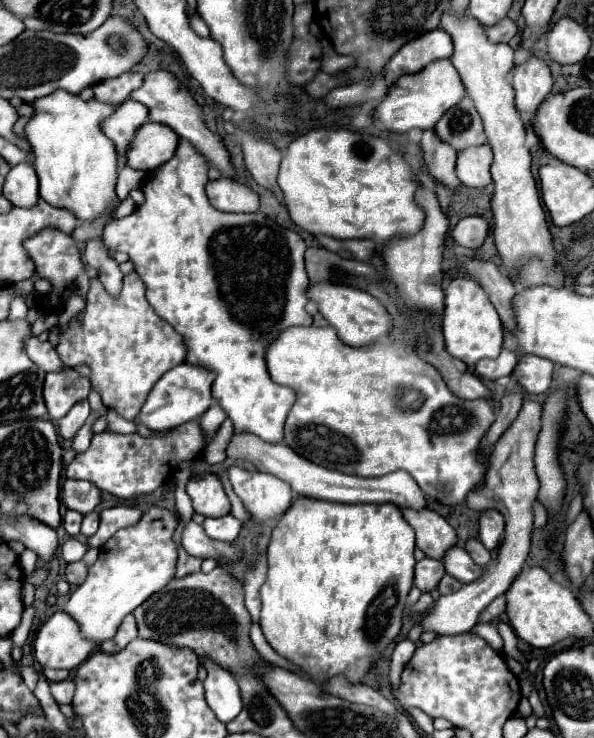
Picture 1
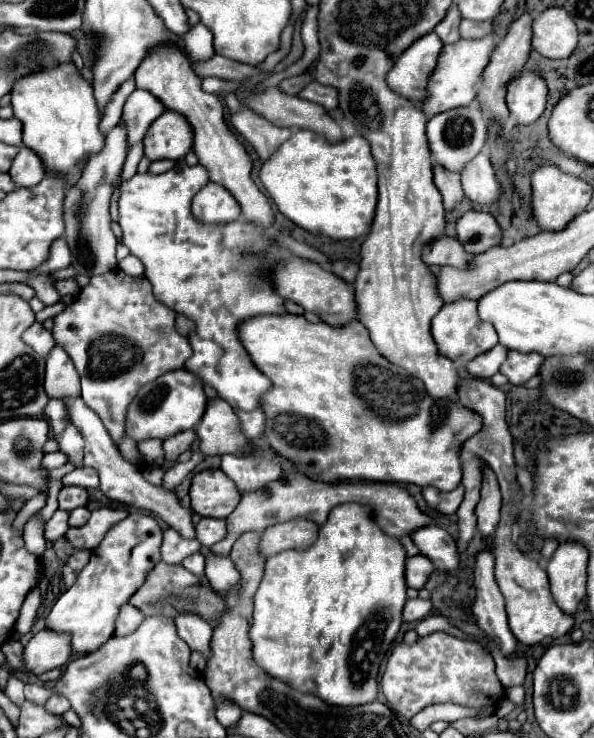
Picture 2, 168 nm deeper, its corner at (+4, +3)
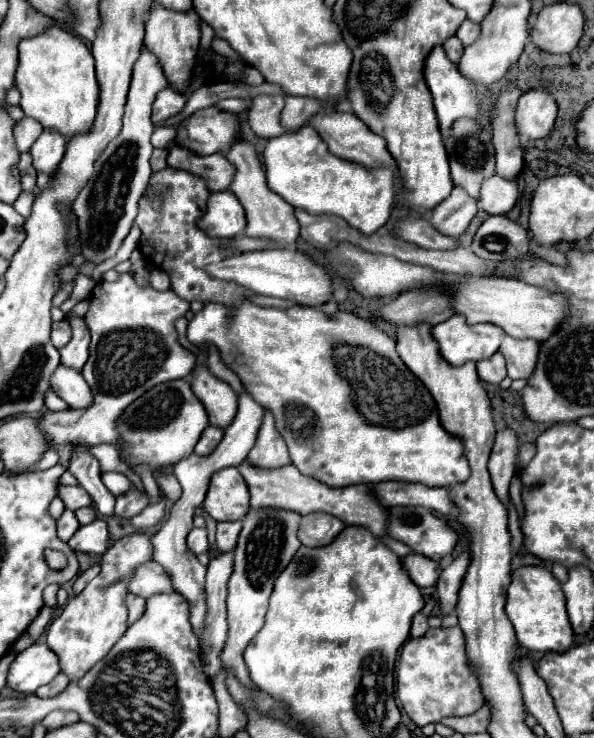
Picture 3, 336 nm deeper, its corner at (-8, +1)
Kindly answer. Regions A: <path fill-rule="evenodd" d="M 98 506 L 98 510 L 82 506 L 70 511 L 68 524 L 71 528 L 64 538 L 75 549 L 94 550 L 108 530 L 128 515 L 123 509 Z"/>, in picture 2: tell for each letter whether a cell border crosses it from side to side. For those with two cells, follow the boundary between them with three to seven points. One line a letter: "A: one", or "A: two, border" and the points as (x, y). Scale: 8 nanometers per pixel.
A: two, border (92, 508), (89, 517), (82, 525), (71, 527)

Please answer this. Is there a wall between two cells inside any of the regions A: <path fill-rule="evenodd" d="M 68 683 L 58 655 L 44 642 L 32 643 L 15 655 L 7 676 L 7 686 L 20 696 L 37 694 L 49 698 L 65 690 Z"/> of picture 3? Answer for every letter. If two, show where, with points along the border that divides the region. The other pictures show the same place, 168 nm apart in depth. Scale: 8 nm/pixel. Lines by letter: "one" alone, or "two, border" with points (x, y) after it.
A: two, border (60, 670), (47, 683), (35, 693)

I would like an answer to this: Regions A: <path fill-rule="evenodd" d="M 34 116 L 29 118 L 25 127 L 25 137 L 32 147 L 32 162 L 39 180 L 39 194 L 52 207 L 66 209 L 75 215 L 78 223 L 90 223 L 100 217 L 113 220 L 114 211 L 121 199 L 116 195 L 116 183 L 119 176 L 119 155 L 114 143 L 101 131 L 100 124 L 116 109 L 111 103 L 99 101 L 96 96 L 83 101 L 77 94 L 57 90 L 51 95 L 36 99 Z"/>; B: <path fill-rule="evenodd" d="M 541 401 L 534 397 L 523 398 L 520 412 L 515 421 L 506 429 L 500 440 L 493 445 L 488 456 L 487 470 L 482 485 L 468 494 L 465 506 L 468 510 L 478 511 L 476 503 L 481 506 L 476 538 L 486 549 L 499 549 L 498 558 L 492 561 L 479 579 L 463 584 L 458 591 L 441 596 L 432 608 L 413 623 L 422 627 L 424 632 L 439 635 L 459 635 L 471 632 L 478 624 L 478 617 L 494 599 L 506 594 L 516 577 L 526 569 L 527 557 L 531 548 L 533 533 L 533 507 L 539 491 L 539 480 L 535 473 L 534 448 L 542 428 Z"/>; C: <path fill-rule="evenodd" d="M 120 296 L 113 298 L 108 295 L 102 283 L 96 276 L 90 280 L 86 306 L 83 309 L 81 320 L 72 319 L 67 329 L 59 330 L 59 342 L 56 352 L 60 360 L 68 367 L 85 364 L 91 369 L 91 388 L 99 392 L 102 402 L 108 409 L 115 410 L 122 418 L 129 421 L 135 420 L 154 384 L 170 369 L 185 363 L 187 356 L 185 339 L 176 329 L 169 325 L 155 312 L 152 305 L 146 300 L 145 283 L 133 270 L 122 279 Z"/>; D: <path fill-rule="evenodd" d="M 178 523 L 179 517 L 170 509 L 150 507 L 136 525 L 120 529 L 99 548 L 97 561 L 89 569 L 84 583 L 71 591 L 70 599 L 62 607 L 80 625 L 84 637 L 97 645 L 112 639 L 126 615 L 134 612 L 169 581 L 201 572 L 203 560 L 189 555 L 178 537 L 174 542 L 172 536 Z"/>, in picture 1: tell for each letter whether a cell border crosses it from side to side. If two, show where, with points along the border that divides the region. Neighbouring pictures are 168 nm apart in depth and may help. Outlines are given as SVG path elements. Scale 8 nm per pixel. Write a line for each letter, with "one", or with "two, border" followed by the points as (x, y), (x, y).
A: one
B: two, border (482, 510), (488, 508), (497, 510), (504, 519), (504, 530), (499, 548)
C: one
D: two, border (176, 542), (177, 560), (175, 577)

